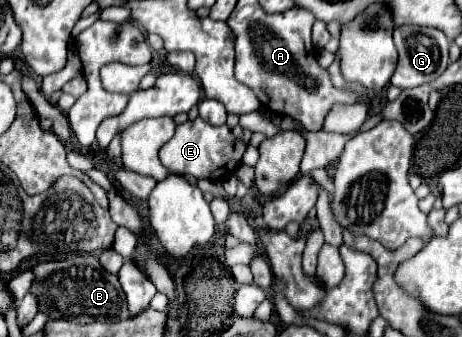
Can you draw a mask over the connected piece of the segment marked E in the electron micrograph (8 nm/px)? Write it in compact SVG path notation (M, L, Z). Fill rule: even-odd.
M195 118L175 128L175 136L161 150L161 162L173 174L189 174L199 180L223 180L239 166L243 152L245 144L237 142L227 126L211 126L203 118Z

